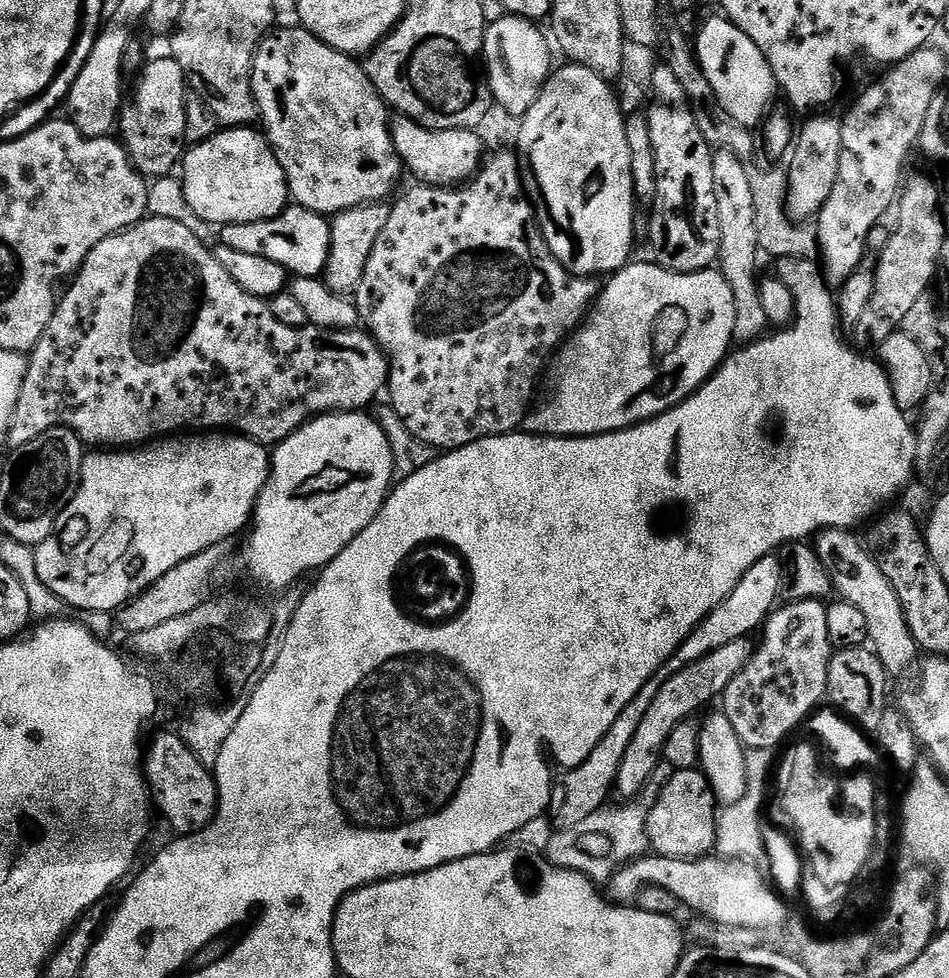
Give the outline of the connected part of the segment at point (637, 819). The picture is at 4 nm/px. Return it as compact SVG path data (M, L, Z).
M653 778L635 800L617 803L617 808L605 806L590 814L590 818L578 822L578 826L553 831L542 852L543 859L556 868L581 872L593 882L607 882L618 869L639 860L649 851L648 815L661 787L661 781Z

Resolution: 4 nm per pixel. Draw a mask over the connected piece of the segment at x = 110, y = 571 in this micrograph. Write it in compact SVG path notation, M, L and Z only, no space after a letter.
M176 434L171 438L160 438L151 446L140 446L135 450L92 450L85 455L80 464L80 485L72 501L62 510L50 538L35 545L36 569L38 578L62 602L66 602L74 610L86 612L111 612L131 603L152 584L158 582L168 571L173 570L179 563L186 562L196 554L202 554L208 547L231 541L231 536L243 533L249 527L252 513L256 511L256 503L264 483L268 481L270 471L270 452L265 445L257 444L239 434Z

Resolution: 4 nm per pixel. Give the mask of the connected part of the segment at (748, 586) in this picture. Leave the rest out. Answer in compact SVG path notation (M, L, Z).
M775 555L762 558L742 574L742 582L734 586L727 600L721 604L710 615L701 622L686 638L686 642L674 657L677 667L690 666L690 662L698 662L698 658L704 658L706 654L713 653L721 646L734 642L734 638L743 636L751 637L763 625L764 621L772 615L777 607L780 590L780 561Z

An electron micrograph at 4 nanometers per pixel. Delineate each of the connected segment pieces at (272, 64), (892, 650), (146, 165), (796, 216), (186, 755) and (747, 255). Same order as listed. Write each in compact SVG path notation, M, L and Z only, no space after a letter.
M293 26L264 37L252 63L252 92L256 96L258 120L268 137L288 183L289 197L299 207L331 218L363 204L379 204L400 180L402 165L394 150L390 109L364 73L359 59L342 54L305 28Z
M843 528L821 531L814 544L816 553L820 555L822 566L826 566L830 574L835 595L850 602L850 606L858 606L858 610L866 618L871 647L884 669L889 674L904 672L918 657L916 639L910 634L910 626L906 622L894 586L886 582L886 574L882 574L876 557L868 553L861 537L859 540L852 535L856 534Z
M165 58L150 61L136 80L132 101L129 99L119 113L119 139L132 164L145 178L173 175L186 151L186 102L190 89L184 85L184 80L186 73L176 60Z
M828 114L809 115L801 128L799 125L787 161L784 204L788 216L797 222L811 221L819 215L822 206L826 206L826 198L830 198L830 190L834 190L834 178L838 178L838 158L842 158L842 120L839 115L824 115Z
M158 733L152 745L147 745L142 767L155 811L164 815L165 822L176 831L177 837L201 832L215 818L218 811L216 777L192 751L183 735Z
M716 150L712 153L712 161L714 162L714 199L718 202L718 230L720 231L718 270L724 275L726 282L730 282L730 290L734 294L734 334L732 338L737 345L743 346L753 344L770 328L766 318L766 309L762 307L762 298L760 297L761 277L756 276L756 255L761 255L762 249L758 238L754 190L748 177L749 165L744 165L747 163L737 153Z

